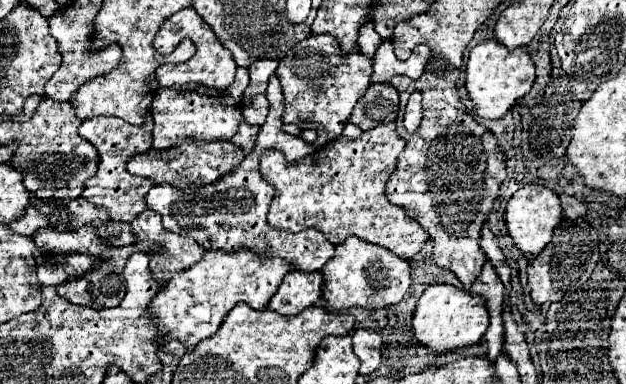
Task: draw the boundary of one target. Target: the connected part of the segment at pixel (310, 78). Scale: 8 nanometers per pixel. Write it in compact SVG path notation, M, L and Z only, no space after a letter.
M326 33L310 35L308 39L294 45L294 49L290 49L284 59L280 59L276 75L282 83L286 101L282 121L296 123L300 129L316 131L318 137L314 141L314 147L322 149L324 145L340 137L356 101L370 87L372 59L360 51L342 55L336 39Z

